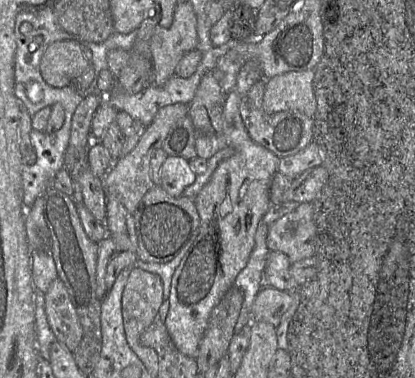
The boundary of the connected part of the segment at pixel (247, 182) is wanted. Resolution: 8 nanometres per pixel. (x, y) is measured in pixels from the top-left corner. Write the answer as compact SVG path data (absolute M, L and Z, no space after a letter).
M236 90L230 91L225 96L222 135L226 139L226 145L230 144L233 147L234 153L218 165L210 179L193 199L200 219L199 233L175 269L169 297L164 299L169 303L168 313L163 322L167 332L178 351L191 358L197 356L212 310L234 285L238 274L246 266L255 244L258 226L272 205L269 198L270 186L277 172L279 158L249 137L239 111L241 98L242 95L239 95Z

